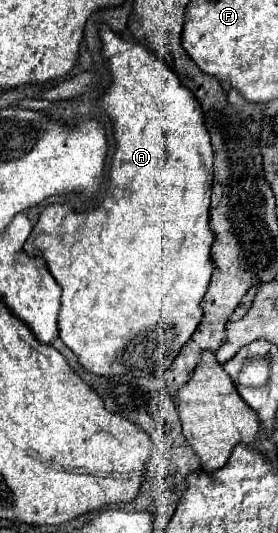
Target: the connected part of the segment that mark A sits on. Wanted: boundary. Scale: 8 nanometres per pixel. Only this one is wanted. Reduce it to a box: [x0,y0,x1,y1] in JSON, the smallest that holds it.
[24,24,214,376]

